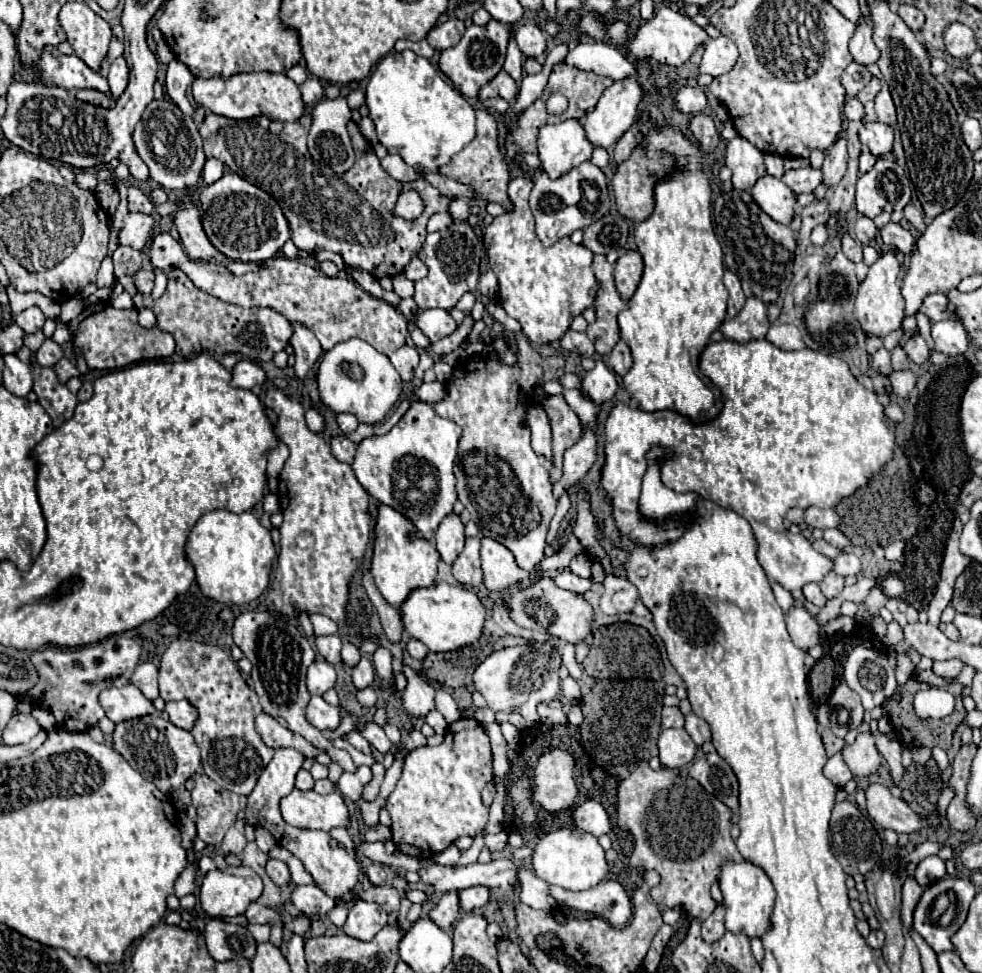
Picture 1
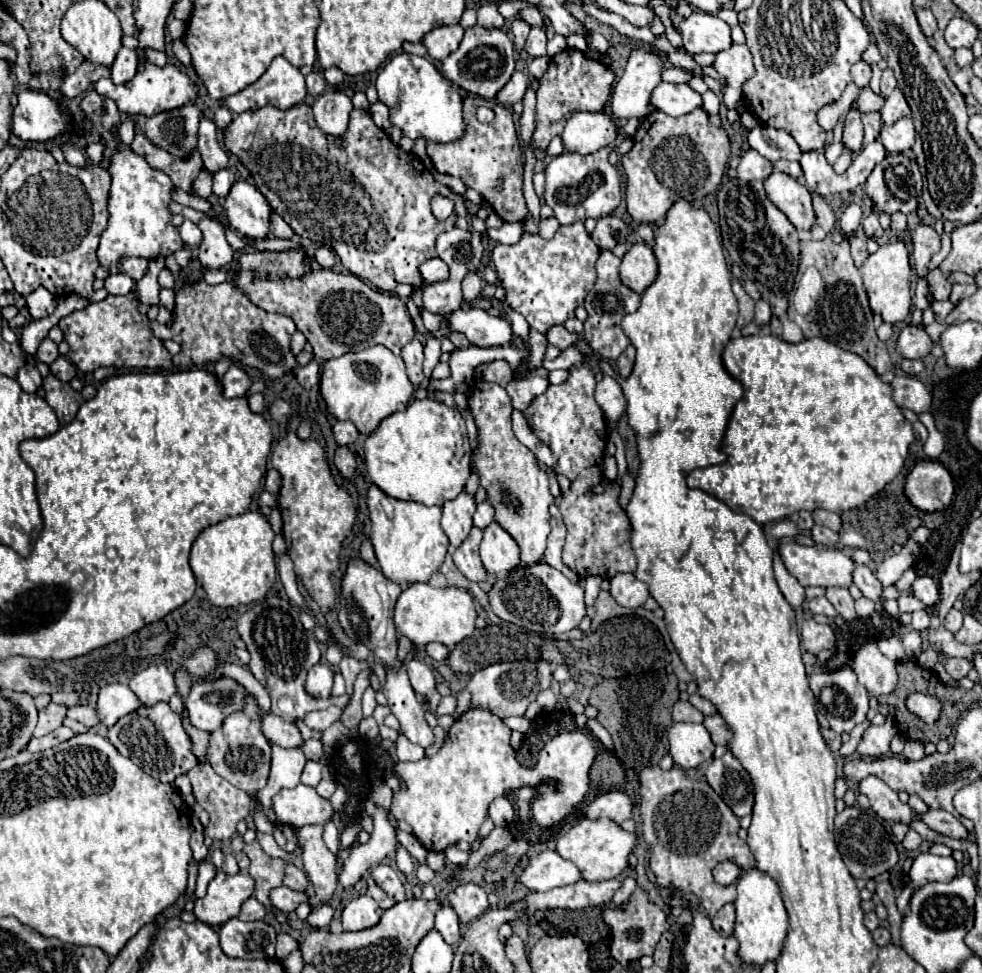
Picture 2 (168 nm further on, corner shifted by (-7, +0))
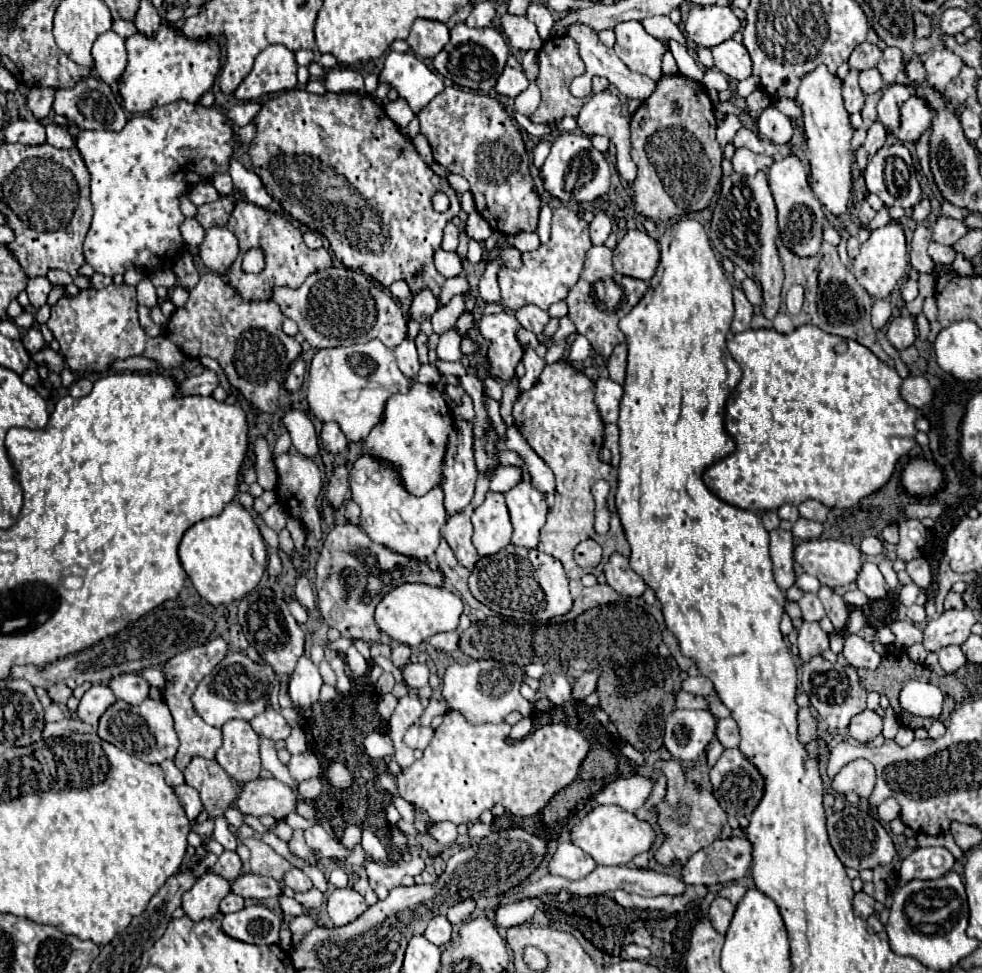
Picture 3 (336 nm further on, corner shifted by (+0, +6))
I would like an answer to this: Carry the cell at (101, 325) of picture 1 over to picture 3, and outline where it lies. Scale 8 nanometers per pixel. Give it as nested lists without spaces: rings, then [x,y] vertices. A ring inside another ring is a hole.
[[[109,285],[101,291],[83,289],[77,297],[61,297],[51,307],[51,317],[47,321],[53,337],[61,345],[61,355],[65,357],[71,371],[97,371],[105,373],[117,359],[127,359],[133,355],[143,355],[155,359],[163,369],[173,369],[183,363],[183,353],[165,337],[147,337],[137,319],[137,291],[129,285]]]

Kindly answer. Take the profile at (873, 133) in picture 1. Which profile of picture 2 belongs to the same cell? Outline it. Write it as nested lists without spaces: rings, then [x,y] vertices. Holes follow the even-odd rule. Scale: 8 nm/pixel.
[[[908,117],[896,121],[890,127],[882,125],[882,129],[880,129],[880,141],[888,153],[902,153],[902,151],[910,149],[914,143],[914,135],[916,135],[914,123]]]

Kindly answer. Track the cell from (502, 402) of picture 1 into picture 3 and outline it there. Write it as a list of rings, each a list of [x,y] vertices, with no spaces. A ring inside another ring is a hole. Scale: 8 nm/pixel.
[[[521,481],[517,487],[505,493],[505,499],[513,523],[511,543],[519,547],[537,547],[539,531],[547,517],[545,497],[535,491],[529,481]]]

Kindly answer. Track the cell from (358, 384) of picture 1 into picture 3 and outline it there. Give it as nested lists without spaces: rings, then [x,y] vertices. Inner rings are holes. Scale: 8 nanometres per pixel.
[[[379,339],[361,345],[319,349],[311,359],[307,385],[309,409],[321,423],[335,421],[353,443],[365,441],[365,435],[381,419],[387,399],[405,391],[409,391],[409,379],[399,371],[393,351]]]

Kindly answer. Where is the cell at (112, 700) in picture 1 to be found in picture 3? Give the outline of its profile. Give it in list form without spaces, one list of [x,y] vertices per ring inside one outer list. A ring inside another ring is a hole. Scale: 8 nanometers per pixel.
[[[93,685],[79,701],[79,707],[75,711],[77,719],[89,725],[97,725],[99,717],[105,713],[105,709],[109,705],[113,705],[117,701],[117,697],[113,695],[113,691],[107,685]]]

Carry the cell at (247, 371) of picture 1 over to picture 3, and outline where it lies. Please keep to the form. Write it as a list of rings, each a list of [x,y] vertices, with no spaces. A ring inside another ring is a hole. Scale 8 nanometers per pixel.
[[[203,371],[197,377],[187,377],[185,381],[177,383],[177,395],[211,395],[211,391],[219,385],[219,379],[213,371]]]

